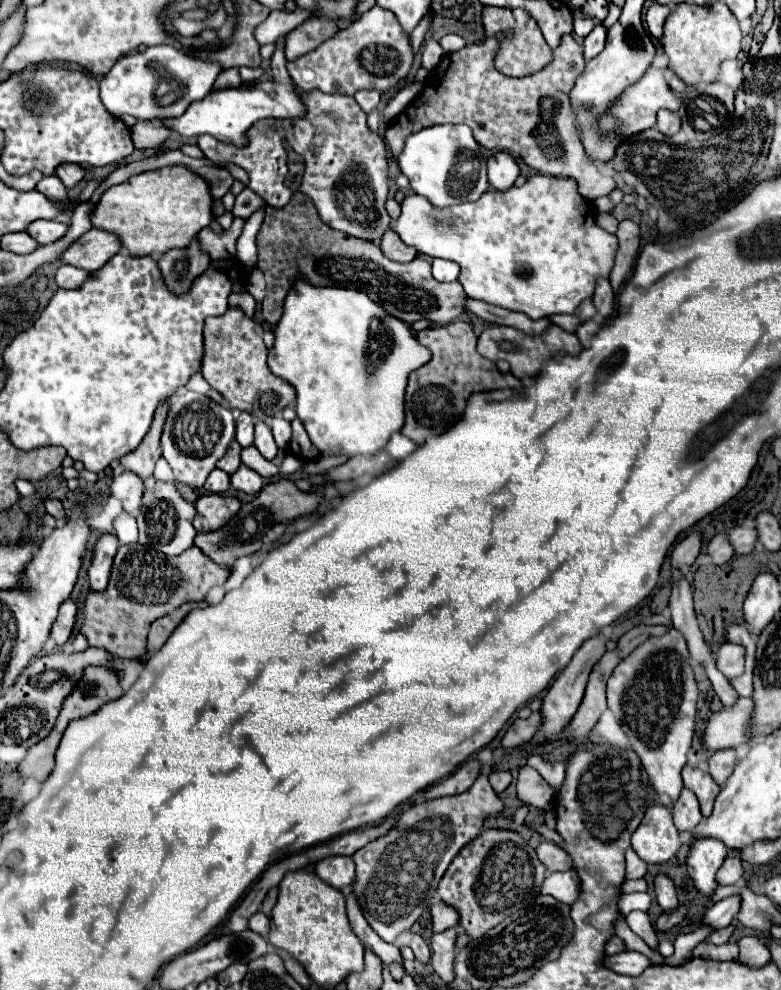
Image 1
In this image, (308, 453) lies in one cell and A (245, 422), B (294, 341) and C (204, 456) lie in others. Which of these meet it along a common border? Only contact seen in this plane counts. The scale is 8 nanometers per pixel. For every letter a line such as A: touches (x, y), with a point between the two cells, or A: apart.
A: apart
B: touches (308, 436)
C: apart

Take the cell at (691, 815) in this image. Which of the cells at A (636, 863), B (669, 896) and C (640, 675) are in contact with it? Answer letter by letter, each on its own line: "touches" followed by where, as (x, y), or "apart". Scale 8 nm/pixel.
A: apart
B: apart
C: touches (677, 799)

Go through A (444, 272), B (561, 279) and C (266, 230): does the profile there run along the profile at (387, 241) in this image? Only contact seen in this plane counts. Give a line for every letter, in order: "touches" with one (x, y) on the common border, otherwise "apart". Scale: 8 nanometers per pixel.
A: apart
B: touches (404, 241)
C: touches (393, 259)

